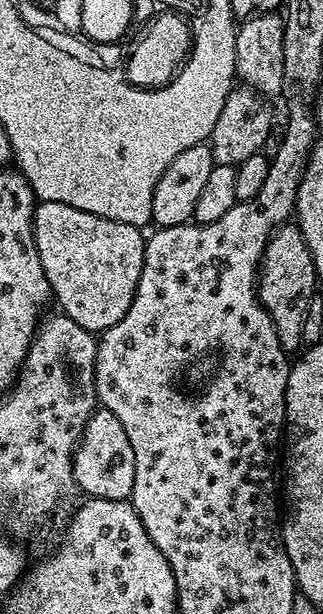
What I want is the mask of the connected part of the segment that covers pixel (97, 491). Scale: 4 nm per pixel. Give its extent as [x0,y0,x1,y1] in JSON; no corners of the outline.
[73,409,134,502]

